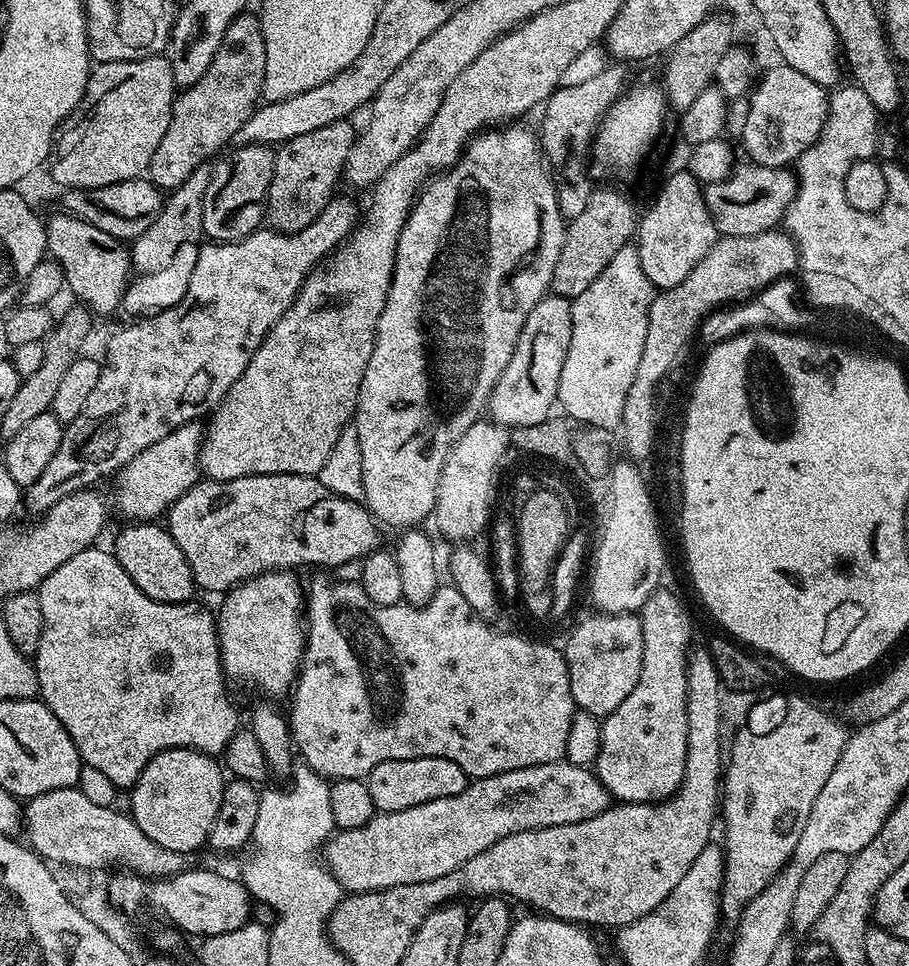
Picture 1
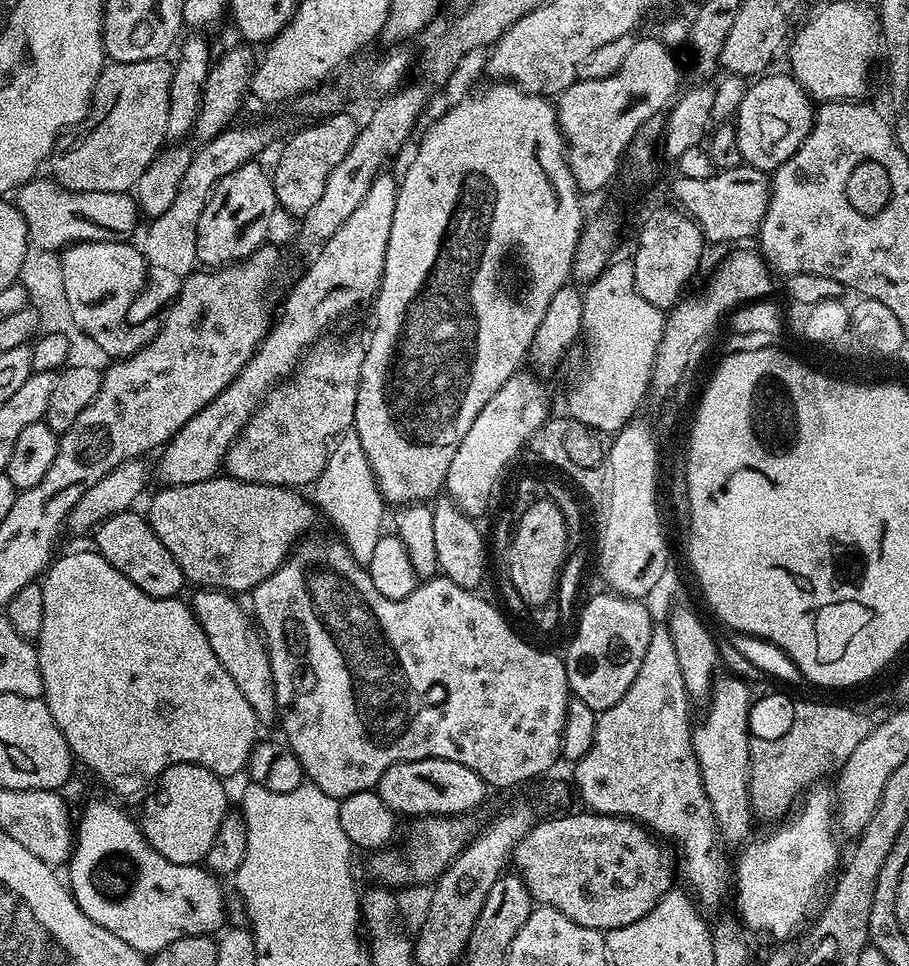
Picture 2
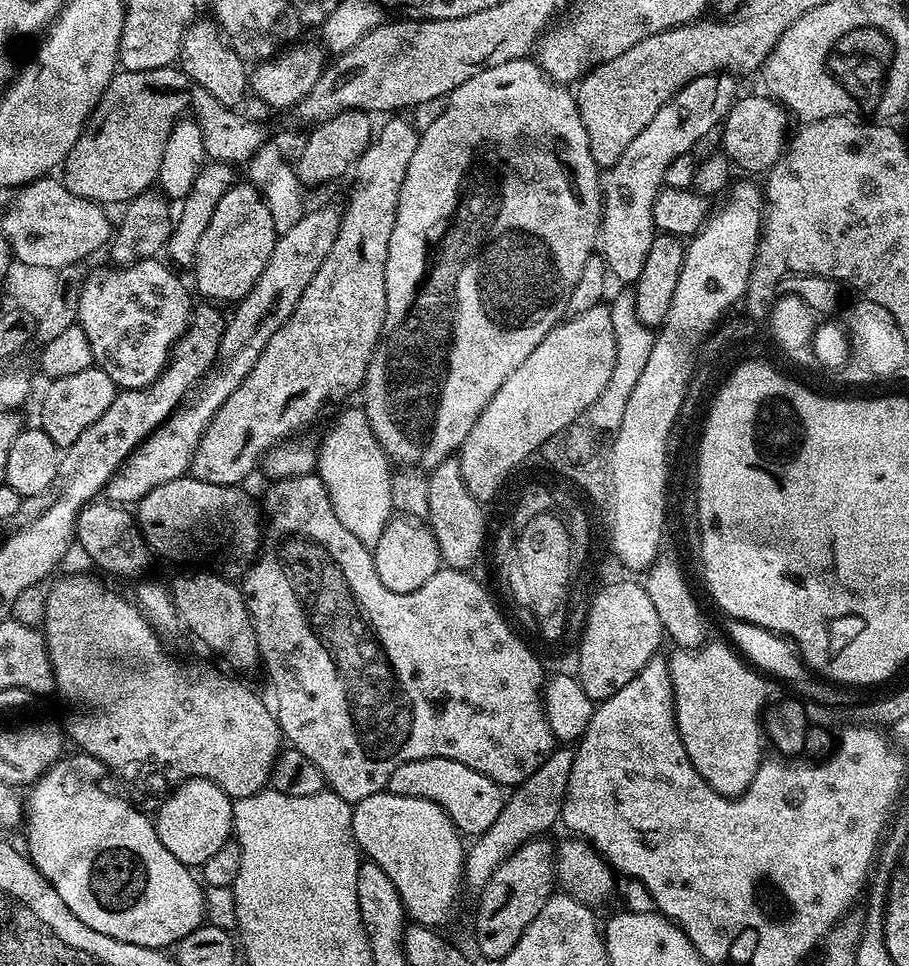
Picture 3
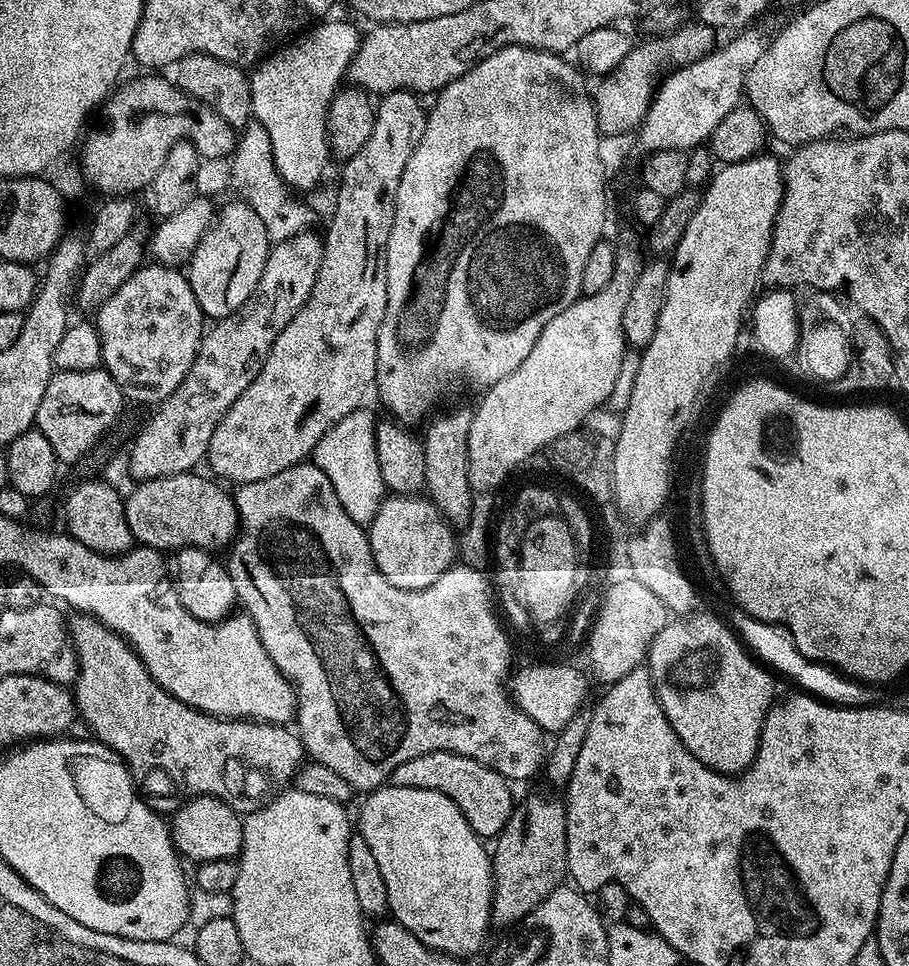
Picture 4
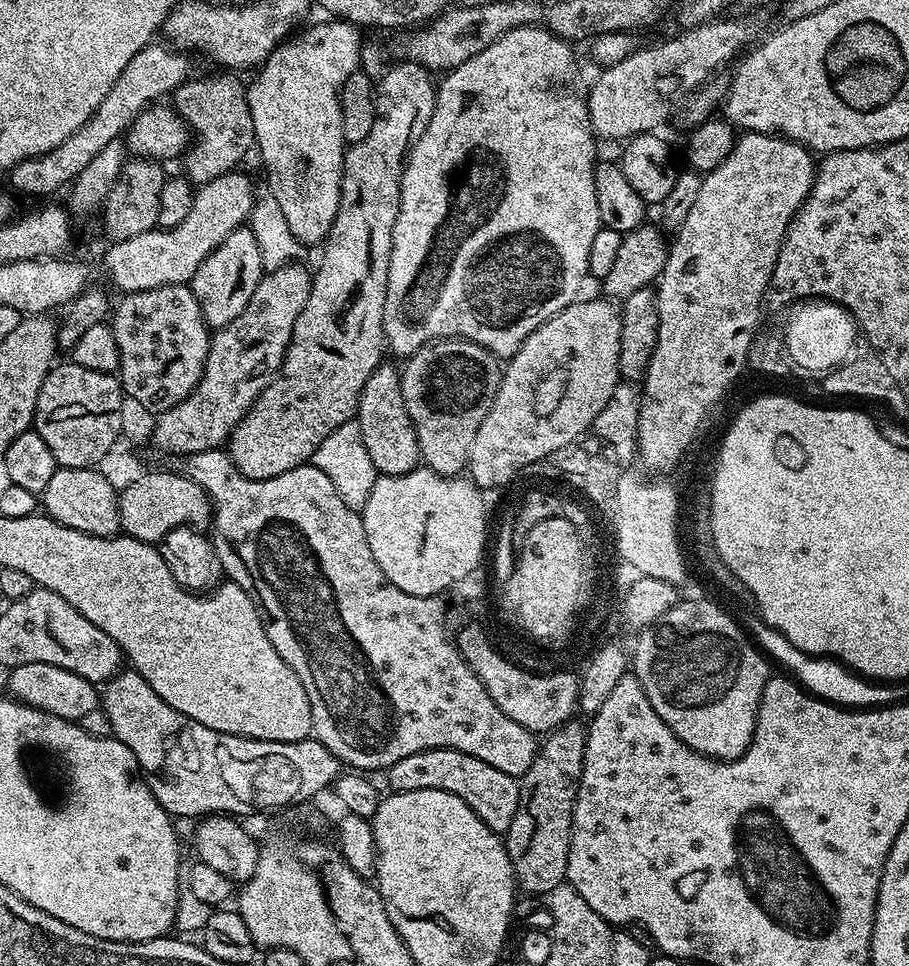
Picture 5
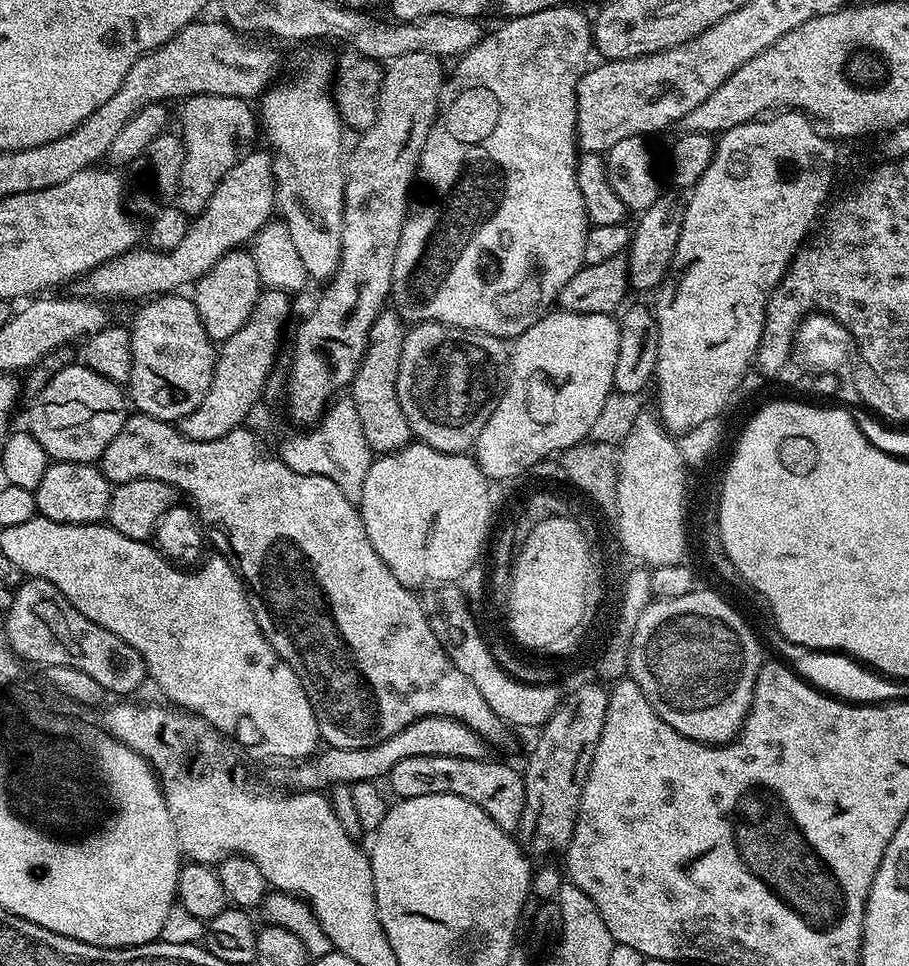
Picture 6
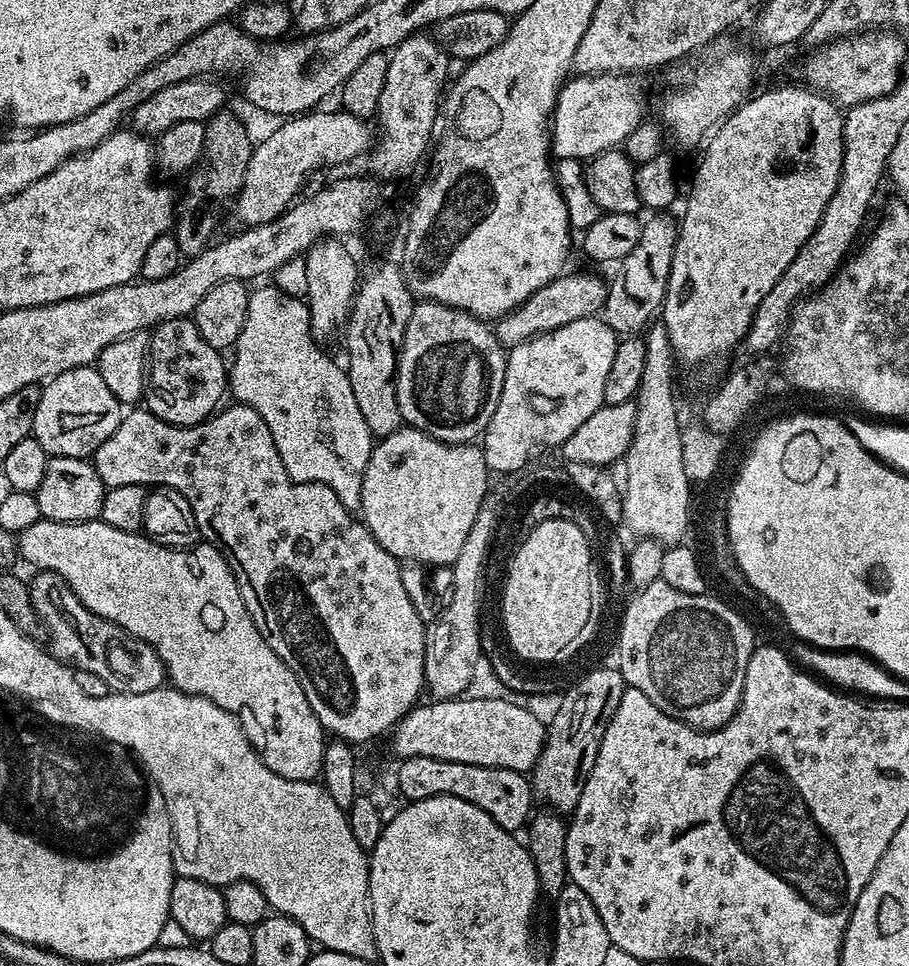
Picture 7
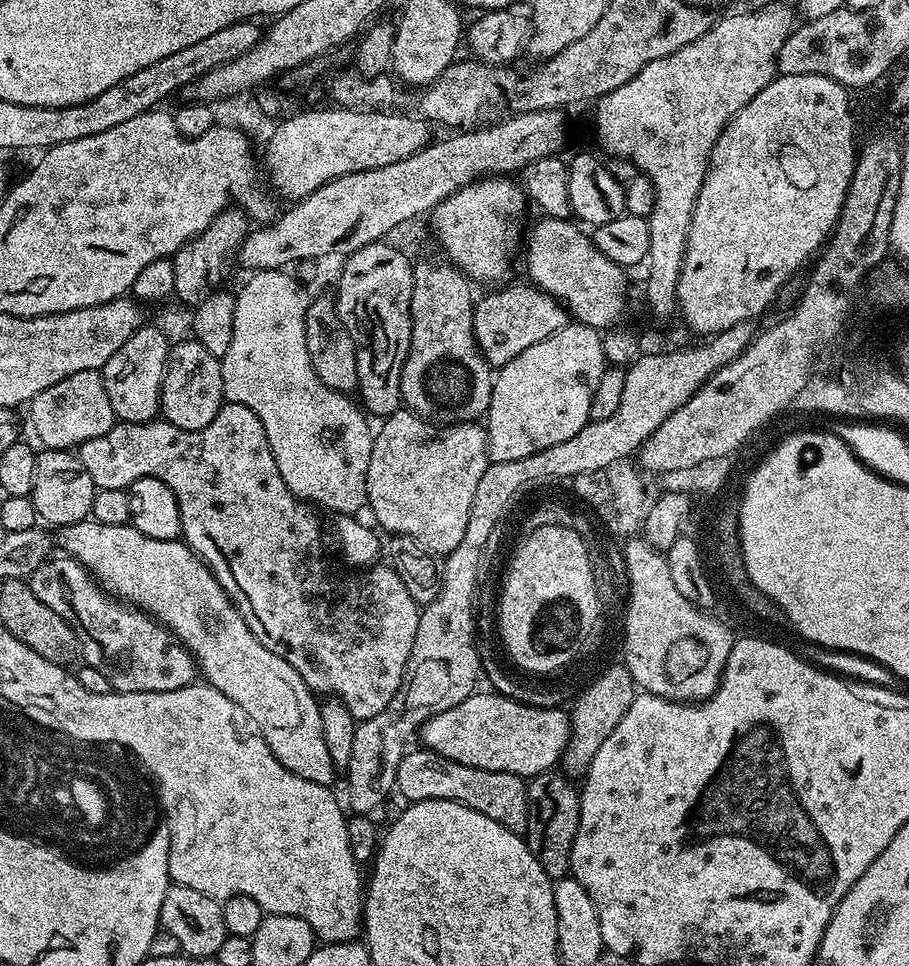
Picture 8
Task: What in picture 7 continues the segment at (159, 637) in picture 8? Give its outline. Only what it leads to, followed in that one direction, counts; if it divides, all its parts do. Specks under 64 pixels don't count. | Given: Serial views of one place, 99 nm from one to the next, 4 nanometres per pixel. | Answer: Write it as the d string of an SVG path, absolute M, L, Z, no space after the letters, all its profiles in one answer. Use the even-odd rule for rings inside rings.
M37 571L36 577L30 580L30 589L33 602L35 619L48 631L46 647L56 659L76 670L90 670L90 674L98 674L102 682L106 682L108 689L114 692L126 694L146 694L150 690L161 687L165 683L166 673L164 663L158 658L158 654L146 642L134 638L126 630L122 630L114 622L106 618L96 616L74 595L62 577L53 572Z

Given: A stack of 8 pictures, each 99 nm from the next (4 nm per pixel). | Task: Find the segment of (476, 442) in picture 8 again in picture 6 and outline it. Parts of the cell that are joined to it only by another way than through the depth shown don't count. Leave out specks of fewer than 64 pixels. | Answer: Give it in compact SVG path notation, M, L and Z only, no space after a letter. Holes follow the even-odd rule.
M419 442L407 444L405 448L397 452L377 455L373 459L370 470L366 474L366 482L362 482L362 498L358 505L360 517L366 526L370 546L374 546L378 558L382 558L382 562L386 562L386 566L390 566L390 574L394 574L394 578L398 578L398 582L402 582L402 586L420 590L433 584L451 584L459 581L461 579L459 576L464 578L469 575L474 566L474 558L485 551L490 540L490 529L493 527L490 499L487 493L488 483L488 477L482 474L482 470L476 465L475 459L471 455L459 452L439 452Z

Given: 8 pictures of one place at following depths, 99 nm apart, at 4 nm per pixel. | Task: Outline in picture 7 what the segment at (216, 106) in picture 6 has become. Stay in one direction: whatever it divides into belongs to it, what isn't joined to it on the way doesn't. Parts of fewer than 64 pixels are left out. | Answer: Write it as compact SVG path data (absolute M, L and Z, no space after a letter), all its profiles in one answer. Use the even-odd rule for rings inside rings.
M221 110L205 123L206 140L204 142L204 157L198 170L187 177L188 193L178 200L178 211L174 216L174 235L180 255L191 258L200 255L205 248L213 243L212 235L216 228L212 224L204 224L204 219L219 206L223 200L231 201L244 185L246 166L250 166L254 139L248 133L248 128L236 116L231 116L228 110Z

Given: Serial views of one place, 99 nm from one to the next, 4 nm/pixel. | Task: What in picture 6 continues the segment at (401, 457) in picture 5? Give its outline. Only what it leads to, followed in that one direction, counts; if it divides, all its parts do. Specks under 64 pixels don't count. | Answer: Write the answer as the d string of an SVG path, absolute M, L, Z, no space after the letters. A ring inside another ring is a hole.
M395 311L381 312L370 330L368 348L364 351L362 362L350 385L350 398L354 402L354 410L358 410L358 418L362 422L362 434L366 434L366 442L376 454L397 452L414 440L410 422L406 422L406 414L402 414L402 406L398 402L396 385L405 331L405 321L401 320Z

